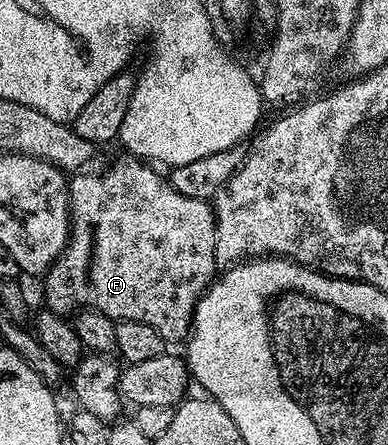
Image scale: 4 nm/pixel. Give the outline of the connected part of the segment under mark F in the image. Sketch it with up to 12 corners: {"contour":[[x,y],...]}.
{"contour":[[122,155],[70,177],[56,314],[186,341],[214,207]]}

